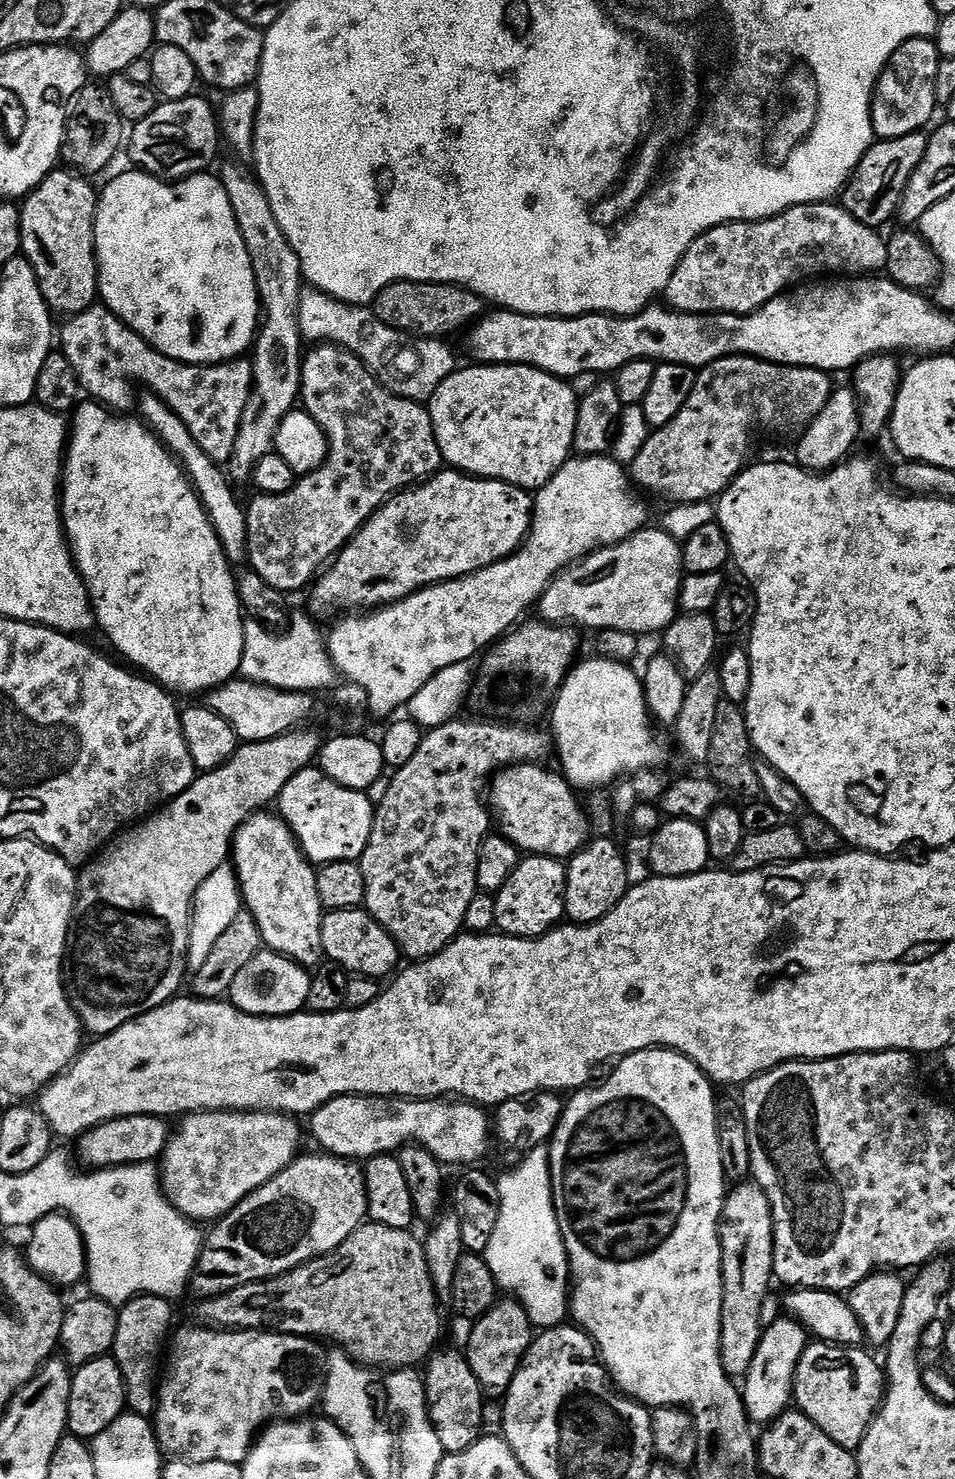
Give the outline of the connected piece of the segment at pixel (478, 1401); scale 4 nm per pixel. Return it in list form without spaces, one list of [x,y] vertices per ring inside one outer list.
[[[437,1351],[426,1367],[428,1369],[422,1372],[424,1397],[428,1400],[428,1417],[434,1426],[434,1434],[438,1434],[438,1442],[442,1442],[445,1453],[464,1452],[482,1436],[480,1427],[484,1424],[486,1397],[478,1386],[478,1378],[474,1378],[474,1370],[470,1370],[463,1351]]]

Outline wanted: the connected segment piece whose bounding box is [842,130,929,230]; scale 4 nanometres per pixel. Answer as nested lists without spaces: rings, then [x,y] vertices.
[[[921,130],[911,132],[897,140],[882,140],[873,143],[862,162],[848,179],[842,193],[842,206],[858,222],[880,230],[888,219],[895,217],[900,210],[900,199],[910,182],[910,174],[918,170],[918,162],[926,154],[929,133]]]

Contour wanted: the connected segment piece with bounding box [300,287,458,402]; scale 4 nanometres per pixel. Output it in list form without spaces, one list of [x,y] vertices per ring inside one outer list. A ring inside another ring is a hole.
[[[313,287],[300,293],[300,335],[305,341],[313,340],[311,343],[316,346],[335,344],[353,352],[384,387],[407,400],[431,401],[438,386],[458,368],[455,354],[443,339],[409,336],[386,326],[371,307],[344,304]]]

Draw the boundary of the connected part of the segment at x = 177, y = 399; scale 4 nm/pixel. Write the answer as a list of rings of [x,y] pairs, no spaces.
[[[93,306],[88,308],[82,314],[73,316],[63,321],[64,325],[59,325],[58,328],[58,348],[59,351],[63,352],[66,358],[70,358],[70,366],[74,366],[76,371],[76,377],[80,380],[80,387],[85,393],[88,392],[93,401],[98,404],[103,404],[105,408],[117,413],[124,414],[129,411],[135,405],[136,398],[138,395],[137,389],[132,389],[132,380],[141,380],[144,386],[147,386],[150,391],[153,392],[158,398],[165,400],[170,406],[170,410],[174,410],[174,414],[178,414],[178,418],[182,422],[186,422],[186,430],[190,430],[190,434],[194,434],[194,442],[198,442],[198,446],[202,446],[202,450],[206,450],[206,454],[210,454],[210,458],[214,458],[218,462],[226,462],[232,457],[232,451],[234,450],[234,438],[238,438],[238,426],[242,422],[242,410],[246,410],[246,402],[250,398],[252,393],[252,362],[251,359],[241,358],[238,360],[229,361],[227,364],[213,364],[211,366],[197,366],[194,364],[179,364],[177,360],[171,360],[168,356],[163,356],[156,348],[152,348],[148,343],[143,340],[139,334],[132,328],[127,328],[112,313],[109,308],[103,306]]]

